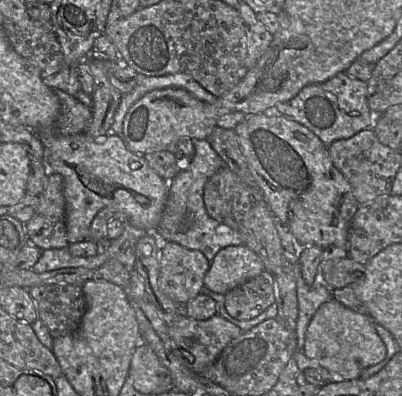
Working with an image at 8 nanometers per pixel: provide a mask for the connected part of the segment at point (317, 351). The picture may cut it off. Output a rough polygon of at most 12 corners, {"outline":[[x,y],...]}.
{"outline":[[323,303],[303,353],[343,380],[386,357],[369,315]]}

